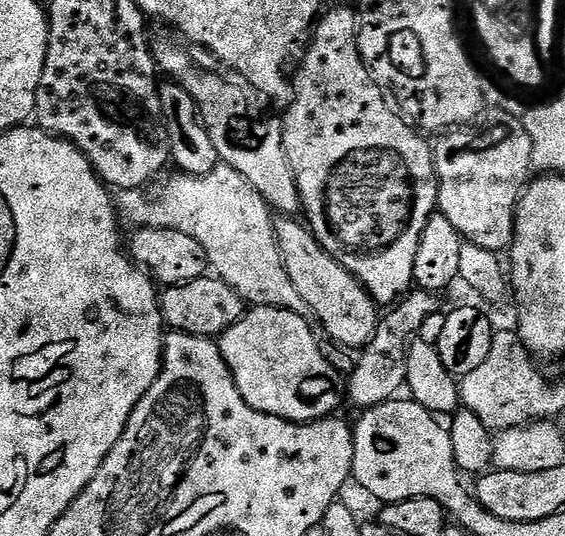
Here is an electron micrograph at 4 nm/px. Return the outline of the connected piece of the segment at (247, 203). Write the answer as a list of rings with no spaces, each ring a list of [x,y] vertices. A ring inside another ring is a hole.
[[[219,162],[218,166],[203,175],[173,174],[155,179],[145,189],[133,187],[119,190],[113,196],[114,210],[118,212],[119,220],[123,224],[131,223],[131,228],[134,229],[167,227],[180,233],[188,233],[188,237],[196,237],[196,241],[204,245],[209,270],[217,278],[225,281],[247,304],[255,307],[276,306],[291,310],[297,315],[306,315],[304,297],[300,297],[300,293],[296,293],[296,289],[292,286],[292,281],[288,281],[288,273],[280,257],[280,245],[274,236],[276,221],[272,216],[272,208],[266,204],[264,197],[256,193],[256,189],[252,189],[252,185],[248,185],[248,181],[244,181],[244,177],[236,173],[236,169],[232,169],[224,162]]]

